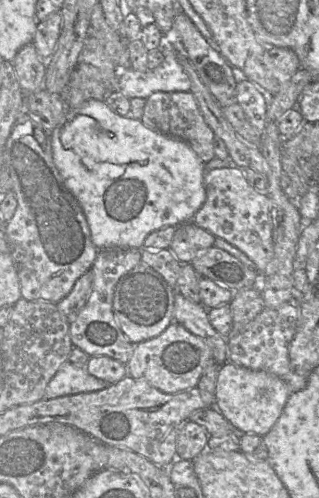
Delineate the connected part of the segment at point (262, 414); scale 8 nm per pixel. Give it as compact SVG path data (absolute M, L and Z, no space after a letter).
M229 361L218 368L215 407L238 433L266 435L279 419L290 394L286 382L268 372L248 369Z

